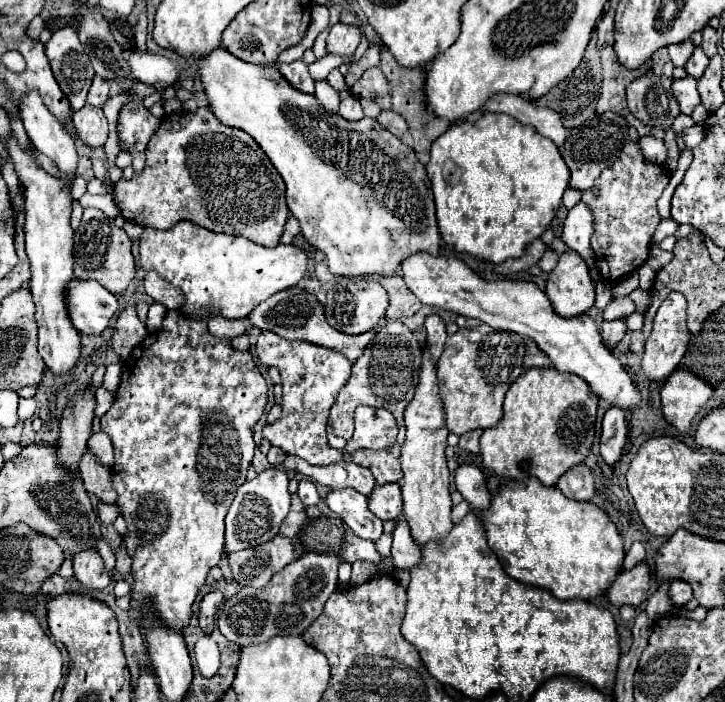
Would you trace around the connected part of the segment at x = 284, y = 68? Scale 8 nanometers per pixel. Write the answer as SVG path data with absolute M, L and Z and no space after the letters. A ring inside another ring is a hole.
M296 60L296 62L290 62L290 64L280 64L278 70L300 92L314 94L314 80L312 80L312 76L308 72L308 64L304 60Z

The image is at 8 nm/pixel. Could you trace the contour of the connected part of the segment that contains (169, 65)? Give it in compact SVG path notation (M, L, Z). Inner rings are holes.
M128 50L126 58L130 62L132 76L144 84L156 86L156 90L164 90L166 86L172 86L180 76L176 62L158 54L150 54L150 52L138 54L136 50Z

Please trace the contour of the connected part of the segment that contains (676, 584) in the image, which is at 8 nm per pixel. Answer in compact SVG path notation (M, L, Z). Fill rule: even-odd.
M674 580L672 586L670 586L670 600L676 606L686 604L688 600L692 600L692 586L688 582L684 582L684 580Z

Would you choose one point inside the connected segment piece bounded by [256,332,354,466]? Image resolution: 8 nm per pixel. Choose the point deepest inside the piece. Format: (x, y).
(312, 375)

